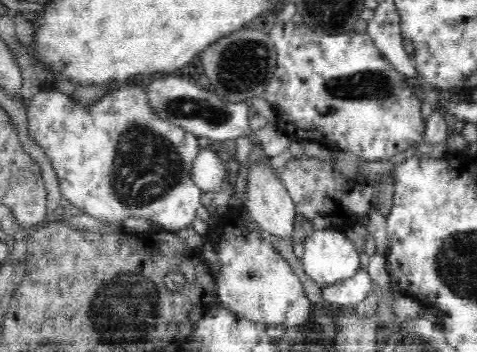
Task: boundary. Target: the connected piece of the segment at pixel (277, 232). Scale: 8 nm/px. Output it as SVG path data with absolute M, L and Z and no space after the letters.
M254 166L252 172L248 174L248 200L246 200L246 208L248 208L247 212L250 212L252 219L258 224L261 231L294 244L293 234L297 208L287 188L282 184L282 180L274 178L270 166Z

